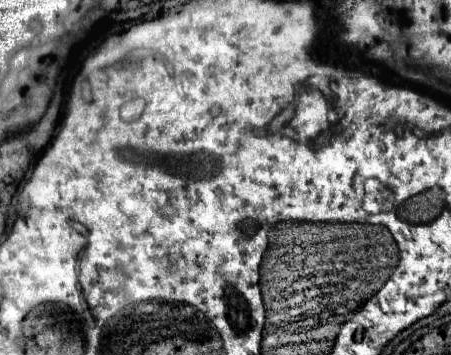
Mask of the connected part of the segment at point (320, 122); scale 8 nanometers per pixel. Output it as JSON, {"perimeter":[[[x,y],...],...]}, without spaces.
{"perimeter":[[[307,90],[299,96],[297,112],[289,126],[295,128],[301,138],[315,138],[321,130],[327,128],[327,110],[329,104],[325,102],[323,94],[319,90]]]}

